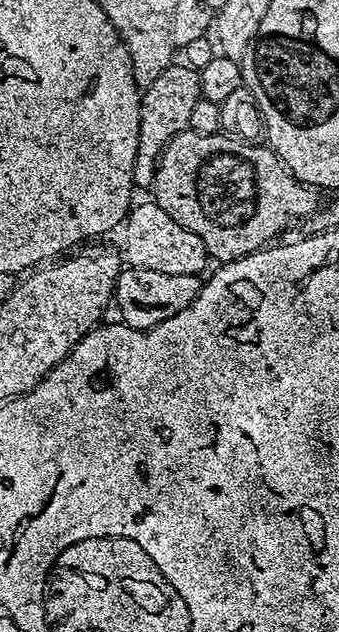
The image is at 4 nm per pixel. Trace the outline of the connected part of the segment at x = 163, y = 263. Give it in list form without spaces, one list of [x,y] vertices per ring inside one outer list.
[[[154,202],[137,203],[124,217],[122,233],[124,237],[118,243],[118,251],[123,263],[130,268],[159,270],[161,274],[190,274],[200,276],[203,268],[210,264],[210,257],[202,238],[190,234],[186,226],[178,226],[162,206]]]

